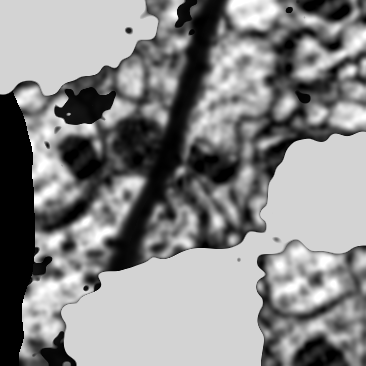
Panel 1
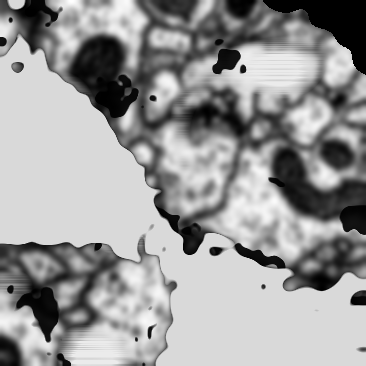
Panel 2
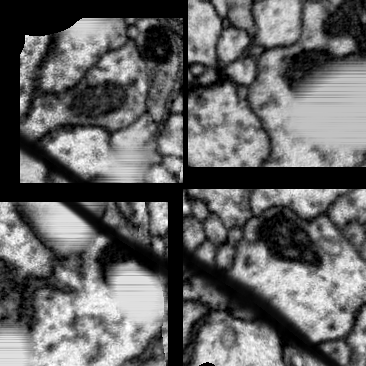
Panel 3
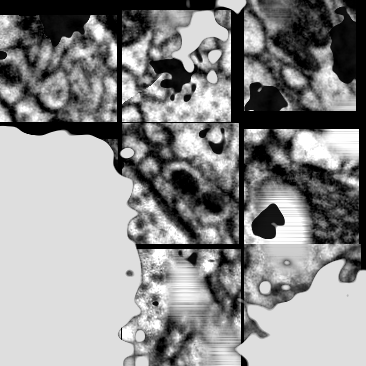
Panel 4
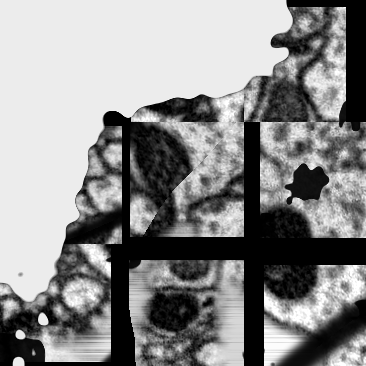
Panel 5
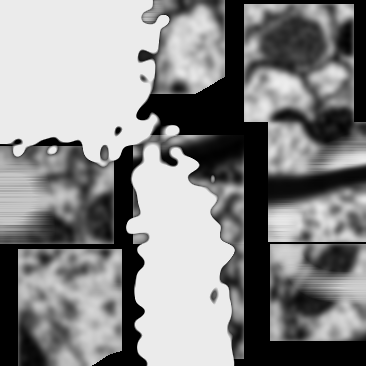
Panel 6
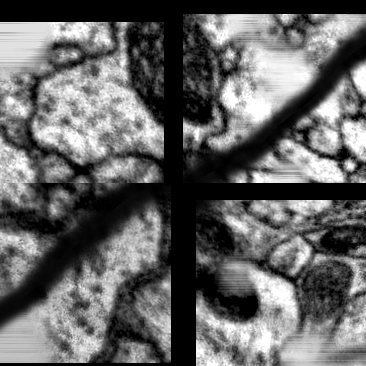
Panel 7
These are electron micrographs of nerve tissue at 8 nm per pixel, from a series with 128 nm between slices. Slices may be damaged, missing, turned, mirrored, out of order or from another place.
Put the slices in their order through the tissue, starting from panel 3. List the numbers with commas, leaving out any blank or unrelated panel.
3, 2, 5, 7, 6, 1, 4

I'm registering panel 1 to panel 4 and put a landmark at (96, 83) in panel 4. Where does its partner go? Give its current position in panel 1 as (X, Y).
(170, 77)

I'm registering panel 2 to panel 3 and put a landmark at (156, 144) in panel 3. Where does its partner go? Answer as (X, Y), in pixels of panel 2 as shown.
(182, 60)

